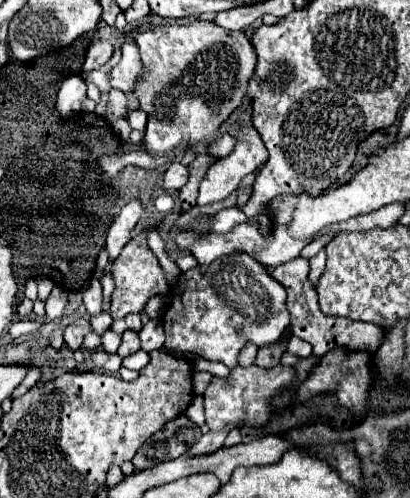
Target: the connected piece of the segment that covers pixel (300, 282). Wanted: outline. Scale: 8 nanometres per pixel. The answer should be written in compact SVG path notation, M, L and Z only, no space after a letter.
M293 259L289 263L283 263L275 269L267 269L273 279L279 279L279 283L287 289L287 309L291 313L291 331L293 335L311 343L313 347L312 355L323 357L327 351L335 347L349 347L349 349L367 349L367 351L377 351L383 343L383 327L363 323L363 321L353 321L347 317L335 317L335 315L323 315L319 309L317 291L313 283L309 281L309 261L307 259Z

